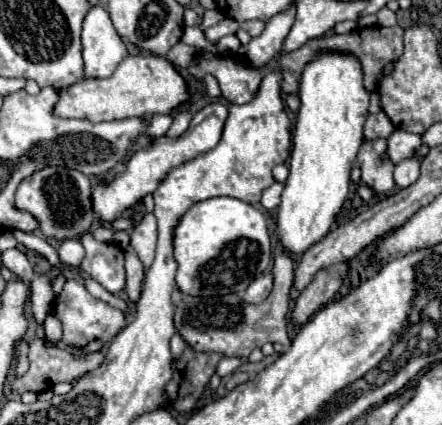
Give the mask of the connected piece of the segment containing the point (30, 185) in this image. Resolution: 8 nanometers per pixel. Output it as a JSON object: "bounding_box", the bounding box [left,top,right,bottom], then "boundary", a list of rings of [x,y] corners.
{"bounding_box":[16,166,96,240],"boundary":[[[46,166],[44,170],[36,170],[36,174],[32,174],[32,178],[24,178],[24,182],[20,182],[20,186],[16,190],[16,208],[28,210],[38,220],[40,230],[50,238],[58,238],[58,240],[76,238],[76,236],[82,236],[84,232],[88,232],[92,222],[96,220],[96,216],[92,214],[92,206],[90,206],[90,190],[92,190],[90,178],[80,174],[78,170],[72,170],[66,166]]]}

